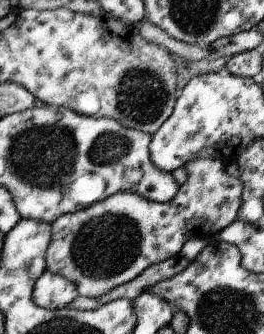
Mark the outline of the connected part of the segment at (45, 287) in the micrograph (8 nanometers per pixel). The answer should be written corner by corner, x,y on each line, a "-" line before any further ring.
45,270
36,281
32,291
32,299
42,308
61,310
78,296
74,283
67,281
62,275

